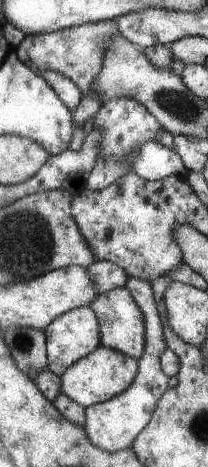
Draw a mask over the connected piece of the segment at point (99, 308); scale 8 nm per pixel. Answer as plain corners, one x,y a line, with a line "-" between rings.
126,286
102,293
97,296
91,307
101,320
102,345
139,360
145,352
145,318
131,288

